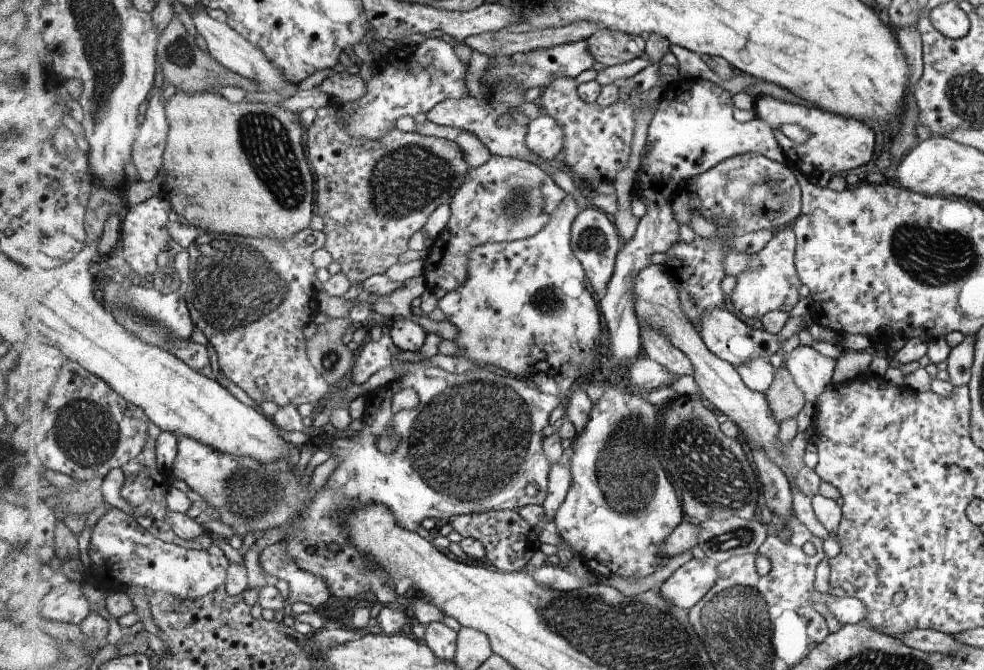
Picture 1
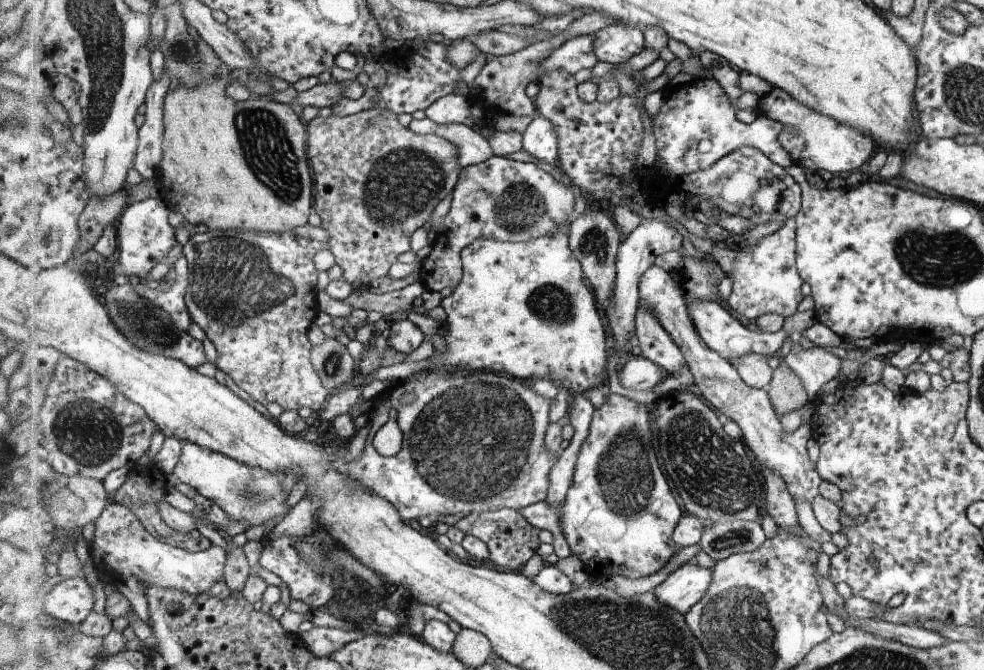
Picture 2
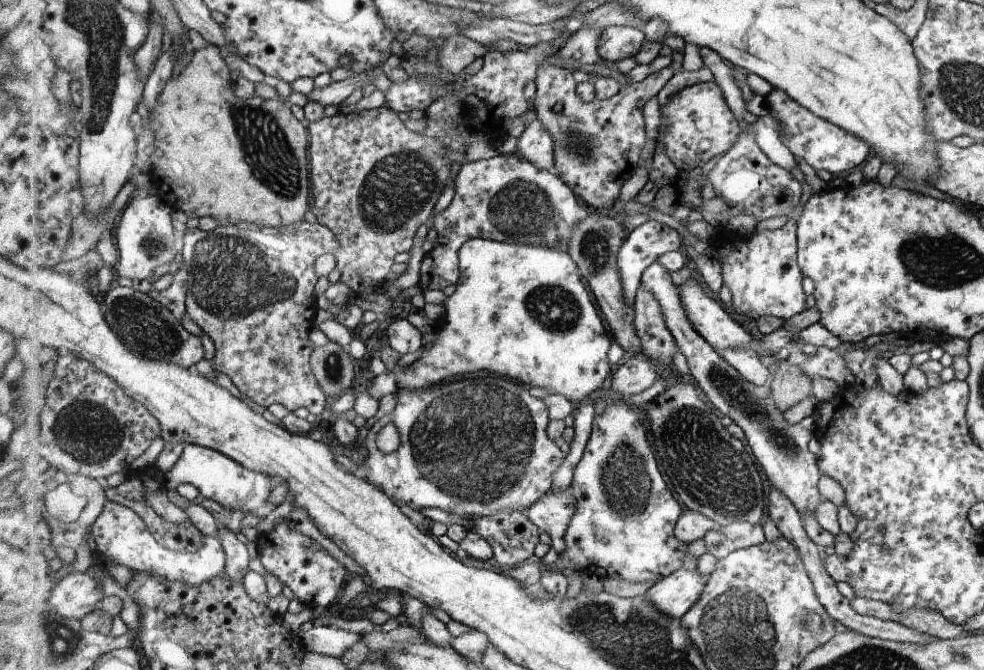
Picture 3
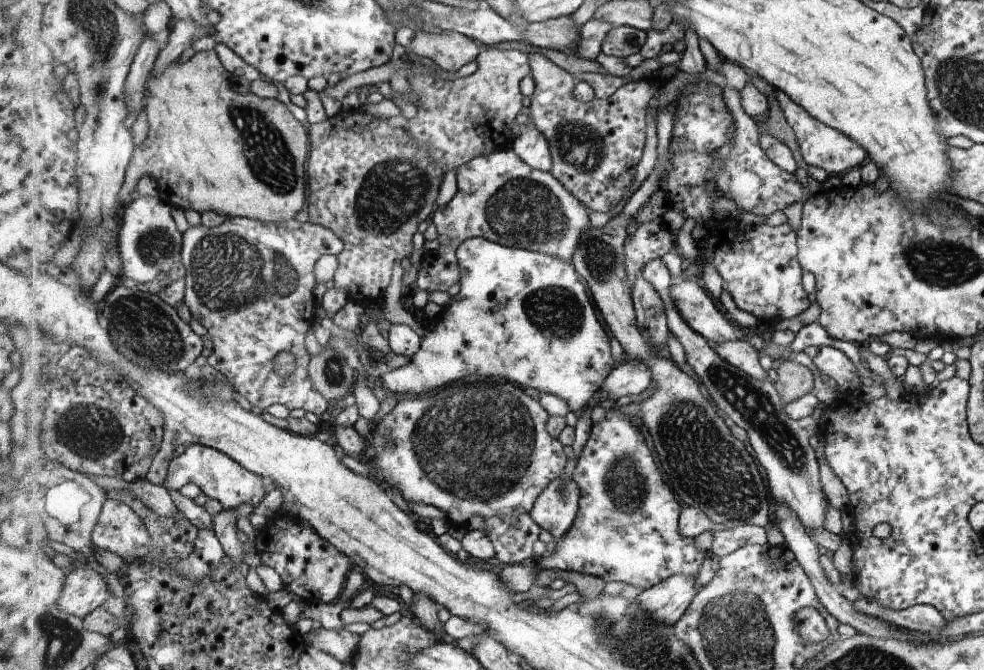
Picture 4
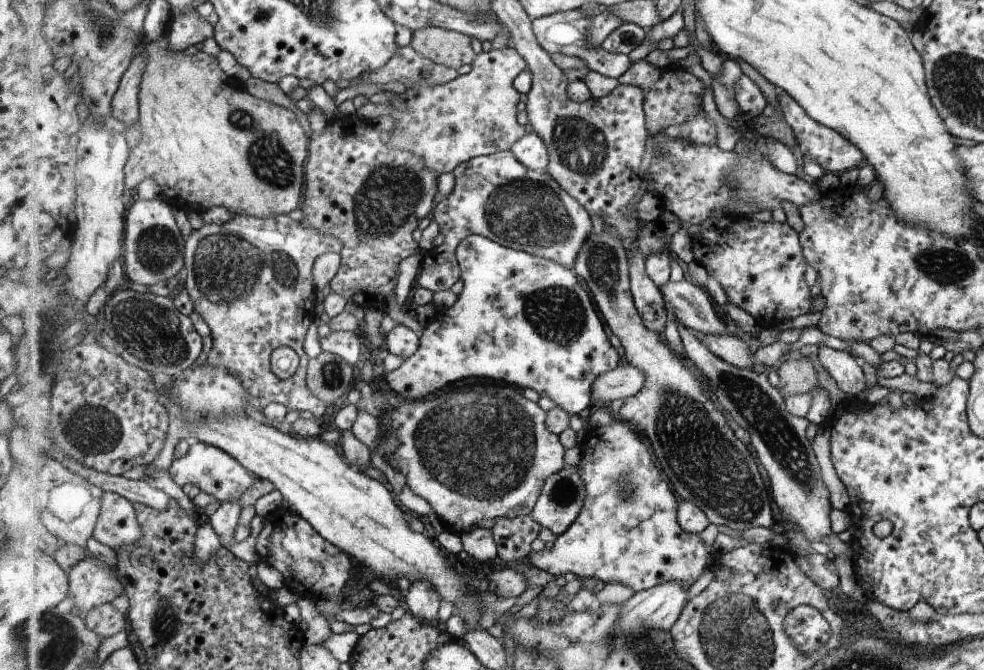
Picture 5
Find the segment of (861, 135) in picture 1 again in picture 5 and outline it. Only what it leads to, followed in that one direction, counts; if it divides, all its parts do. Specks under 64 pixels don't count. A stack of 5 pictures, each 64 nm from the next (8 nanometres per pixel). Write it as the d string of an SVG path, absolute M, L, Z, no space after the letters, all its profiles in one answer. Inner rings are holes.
M777 90L777 100L782 110L783 118L795 132L799 144L799 152L809 155L827 173L842 173L851 168L857 168L863 164L866 156L848 138L845 138L840 131L829 128L827 125L817 122L806 110L797 102L793 95L786 90Z

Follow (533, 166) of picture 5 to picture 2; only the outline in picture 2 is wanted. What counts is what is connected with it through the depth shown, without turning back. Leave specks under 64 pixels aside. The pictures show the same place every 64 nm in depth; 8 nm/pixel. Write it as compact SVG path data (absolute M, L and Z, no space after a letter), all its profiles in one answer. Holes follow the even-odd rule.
M538 114L525 128L523 146L530 155L551 166L558 166L559 137L553 123Z

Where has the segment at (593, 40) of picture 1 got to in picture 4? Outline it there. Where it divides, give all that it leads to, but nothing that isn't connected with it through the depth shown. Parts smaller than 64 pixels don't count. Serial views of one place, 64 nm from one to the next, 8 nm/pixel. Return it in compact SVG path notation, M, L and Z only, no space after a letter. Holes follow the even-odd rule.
M631 25L613 27L605 37L602 51L605 54L627 58L634 52L641 52L647 40L647 31Z

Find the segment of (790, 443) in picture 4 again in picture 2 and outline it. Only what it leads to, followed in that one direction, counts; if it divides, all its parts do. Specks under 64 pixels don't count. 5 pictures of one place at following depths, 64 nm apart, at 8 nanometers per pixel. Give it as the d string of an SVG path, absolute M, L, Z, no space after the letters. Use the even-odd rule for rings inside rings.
M653 265L642 276L640 284L641 303L651 307L663 326L669 331L673 340L680 346L688 368L694 376L693 386L701 393L711 406L714 406L726 417L733 420L742 430L741 438L750 446L751 452L758 458L759 464L780 474L786 482L793 498L814 501L820 494L823 478L817 470L817 465L811 462L807 452L807 442L814 437L812 420L788 433L781 424L781 416L773 406L769 389L758 389L745 382L738 368L723 355L713 350L699 334L688 310L685 290L680 282L671 278L668 270Z

